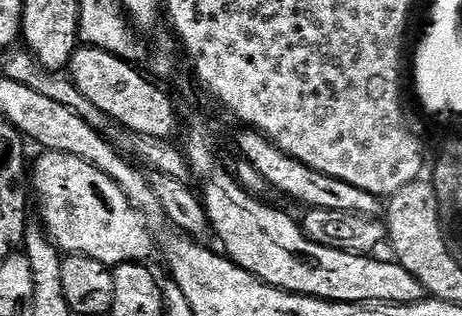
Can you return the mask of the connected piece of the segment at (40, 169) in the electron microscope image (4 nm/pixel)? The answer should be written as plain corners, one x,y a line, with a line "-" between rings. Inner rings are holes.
45,151
38,157
34,167
32,164
31,187
35,192
36,202
37,199
41,202
40,218
43,220
43,226
62,252
86,255
106,265
141,263
152,253
153,235
141,220
142,212
129,202
123,189
119,189
119,185
115,185
115,181
111,181
107,173
95,169
95,165
67,153

